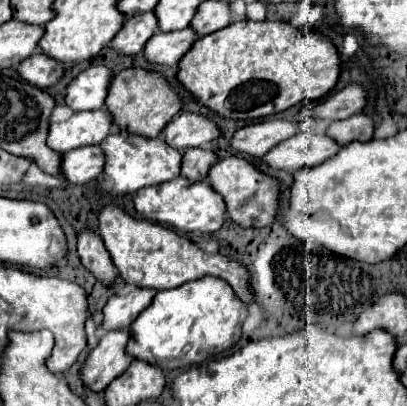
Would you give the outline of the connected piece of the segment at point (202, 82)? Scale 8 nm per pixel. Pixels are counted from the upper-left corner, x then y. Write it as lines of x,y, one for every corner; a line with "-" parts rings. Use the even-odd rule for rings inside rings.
240,20
214,34
198,38
194,42
194,48
180,60
178,78
186,90
190,90
202,104
210,106
218,114
234,120
248,120
284,112
298,102
320,100
328,96
328,92
338,84
340,74
342,58
328,36
320,32
304,34
286,20

